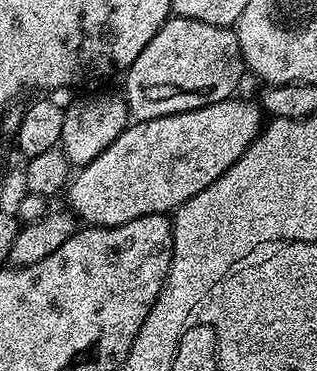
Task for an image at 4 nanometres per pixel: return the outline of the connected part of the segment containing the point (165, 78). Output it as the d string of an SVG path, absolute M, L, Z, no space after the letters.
M171 17L124 72L124 100L134 121L168 117L231 98L244 75L238 36L231 28Z

